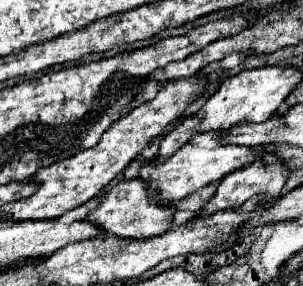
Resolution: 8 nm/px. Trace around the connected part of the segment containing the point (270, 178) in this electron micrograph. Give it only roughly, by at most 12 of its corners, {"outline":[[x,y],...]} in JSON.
{"outline":[[253,163],[221,179],[215,211],[247,199],[275,201],[287,181],[285,165]]}

